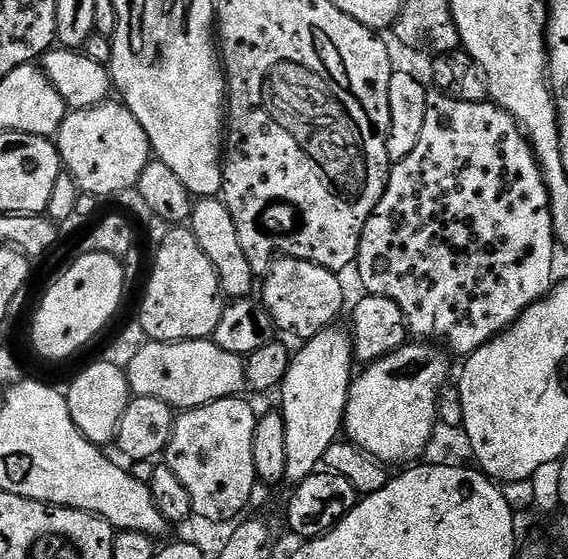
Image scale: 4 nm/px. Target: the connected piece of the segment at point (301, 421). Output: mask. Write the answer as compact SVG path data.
M328 327L321 330L312 341L304 341L292 356L291 366L281 386L283 406L281 412L285 423L285 471L286 480L298 483L320 468L325 451L335 441L340 440L344 432L343 416L347 410L347 400L351 394L353 372L351 365L356 364L355 350L351 347L351 335L346 328Z

